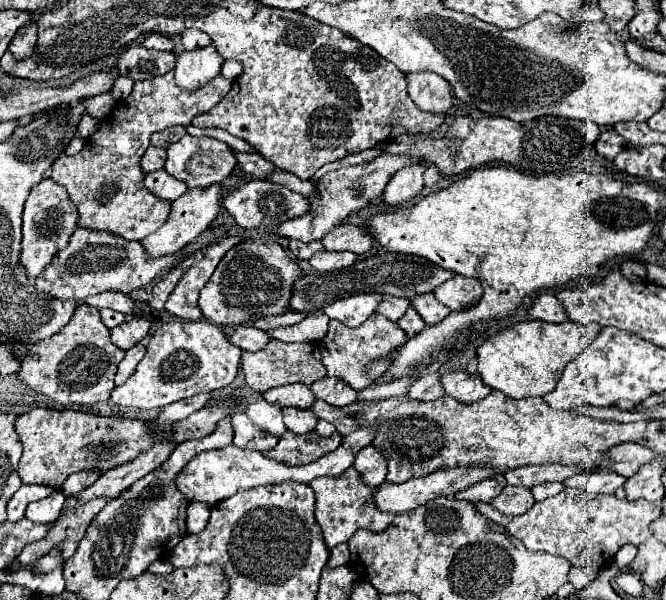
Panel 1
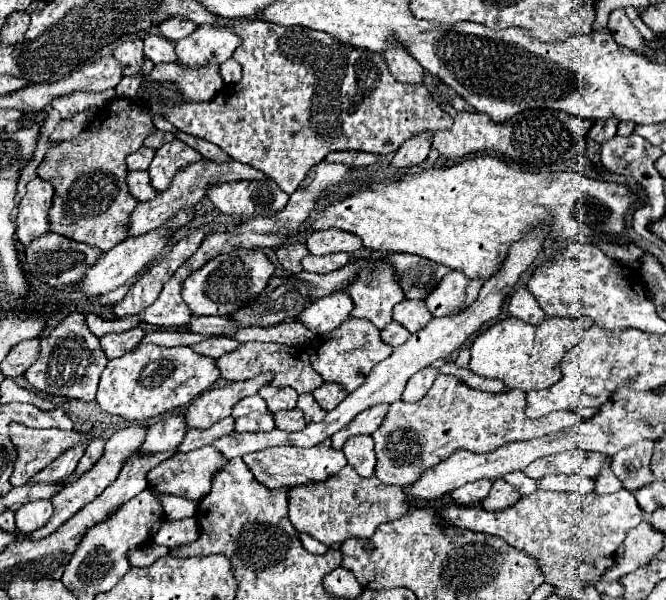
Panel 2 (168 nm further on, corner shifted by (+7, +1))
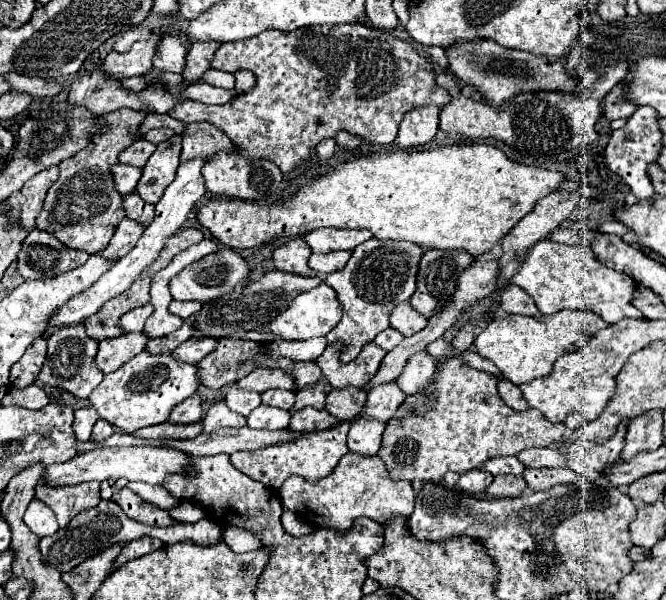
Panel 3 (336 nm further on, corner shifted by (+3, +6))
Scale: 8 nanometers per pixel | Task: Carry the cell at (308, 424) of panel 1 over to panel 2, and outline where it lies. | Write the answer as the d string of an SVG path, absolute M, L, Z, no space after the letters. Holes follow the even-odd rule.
M299 408L293 410L279 410L273 414L275 416L275 426L285 432L299 432L305 428L305 416Z

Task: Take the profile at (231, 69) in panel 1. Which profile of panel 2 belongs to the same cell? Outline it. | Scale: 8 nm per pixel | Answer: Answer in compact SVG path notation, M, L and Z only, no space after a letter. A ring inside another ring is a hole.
M229 58L227 62L221 64L221 78L231 84L231 82L239 82L241 80L241 66L239 62L235 62L233 58Z

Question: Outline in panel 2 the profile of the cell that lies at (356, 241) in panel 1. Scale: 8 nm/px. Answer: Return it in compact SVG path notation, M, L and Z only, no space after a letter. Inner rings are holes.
M315 230L307 236L307 248L311 254L315 256L325 256L325 254L333 254L333 252L355 252L363 246L359 236L353 236L345 230Z

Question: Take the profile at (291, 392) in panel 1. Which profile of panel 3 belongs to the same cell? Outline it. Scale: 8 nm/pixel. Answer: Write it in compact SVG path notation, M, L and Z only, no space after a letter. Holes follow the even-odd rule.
M285 389L265 391L265 393L261 395L261 403L289 411L289 409L293 407L293 403L295 403L295 391L285 391Z

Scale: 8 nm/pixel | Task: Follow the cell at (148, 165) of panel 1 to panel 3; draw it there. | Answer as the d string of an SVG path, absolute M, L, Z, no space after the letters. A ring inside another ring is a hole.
M137 139L133 145L129 145L127 149L123 149L119 153L119 163L123 165L133 165L143 169L143 165L147 163L147 159L151 157L151 153L155 151L155 143L149 143L147 139Z

